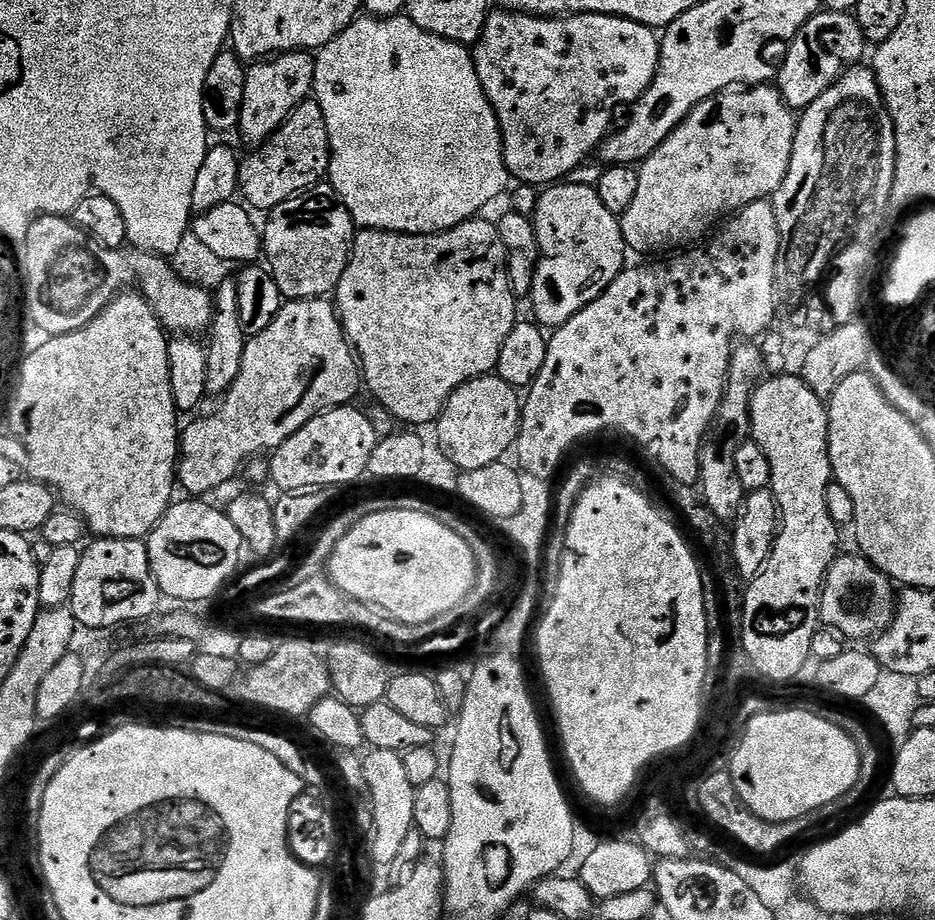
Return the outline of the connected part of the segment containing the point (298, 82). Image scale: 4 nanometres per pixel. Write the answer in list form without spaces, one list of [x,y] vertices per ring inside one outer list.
[[[311,51],[282,52],[253,63],[246,71],[246,94],[242,94],[242,114],[238,135],[248,146],[259,146],[271,138],[290,118],[302,101],[313,95],[316,57]]]

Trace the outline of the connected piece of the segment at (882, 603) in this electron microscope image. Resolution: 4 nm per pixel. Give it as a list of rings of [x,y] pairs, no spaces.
[[[837,555],[824,577],[824,593],[820,595],[821,621],[849,641],[871,641],[891,624],[896,614],[898,596],[895,591],[892,593],[892,588],[893,581],[883,576],[866,557]]]

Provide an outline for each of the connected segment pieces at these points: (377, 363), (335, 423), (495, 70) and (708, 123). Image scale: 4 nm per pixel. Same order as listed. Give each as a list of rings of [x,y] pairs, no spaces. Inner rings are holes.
[[[473,218],[463,224],[449,228],[447,232],[436,232],[433,236],[415,236],[401,232],[378,232],[375,230],[360,230],[355,233],[352,241],[352,254],[348,257],[348,265],[338,282],[334,293],[336,311],[340,313],[340,323],[348,336],[360,366],[363,383],[373,392],[375,403],[382,405],[397,421],[404,426],[420,424],[435,424],[440,419],[446,402],[466,382],[476,380],[480,376],[495,373],[498,353],[502,350],[502,342],[506,342],[506,334],[518,323],[516,303],[518,297],[512,291],[508,277],[506,262],[506,246],[502,246],[500,229],[495,223],[484,218]]]
[[[356,406],[331,408],[330,411],[306,422],[306,426],[298,430],[298,434],[286,438],[286,442],[282,442],[282,446],[271,453],[270,480],[276,483],[280,487],[279,491],[284,494],[318,488],[335,489],[336,484],[352,484],[360,475],[363,477],[367,473],[370,454],[374,454],[376,441],[370,418],[364,410],[358,410]]]
[[[507,10],[489,11],[488,20],[480,32],[474,47],[471,49],[474,70],[478,70],[478,82],[482,82],[482,90],[486,90],[486,98],[494,110],[500,123],[500,133],[504,143],[504,161],[508,167],[509,177],[513,181],[521,180],[524,184],[540,184],[552,186],[563,181],[580,164],[589,159],[588,156],[597,151],[609,135],[612,124],[612,111],[619,104],[631,106],[639,100],[641,94],[650,86],[660,61],[661,37],[653,29],[627,20],[621,16],[607,16],[597,12],[579,12],[576,16],[530,16],[527,12],[509,12]]]
[[[752,86],[747,90],[729,90],[721,92],[718,96],[711,96],[706,102],[694,106],[692,113],[674,129],[670,138],[666,138],[666,142],[662,142],[662,146],[658,146],[658,150],[654,150],[654,154],[650,154],[647,160],[639,165],[638,194],[634,194],[634,202],[630,202],[630,210],[626,210],[623,216],[619,217],[625,245],[631,251],[633,248],[636,252],[664,252],[660,254],[668,254],[673,250],[684,250],[703,241],[717,227],[716,216],[722,215],[723,212],[735,214],[756,200],[768,200],[776,193],[778,186],[782,186],[782,178],[786,178],[786,170],[790,166],[790,158],[794,150],[796,122],[797,117],[794,115],[793,109],[789,108],[786,101],[780,97],[779,87],[776,86]]]

